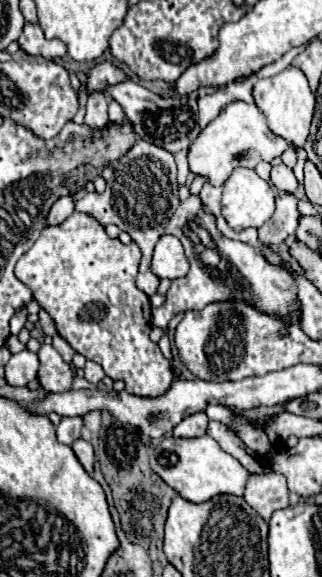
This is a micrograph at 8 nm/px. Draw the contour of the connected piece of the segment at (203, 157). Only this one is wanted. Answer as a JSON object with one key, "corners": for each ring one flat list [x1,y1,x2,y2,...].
{"corners":[[232,102,206,128,202,128,198,138,190,144,188,168,196,176,204,176,212,186,222,186,234,168,256,168,258,162,270,162,272,158,280,156,286,148,290,148,290,144,270,132,270,128,266,126,266,118,256,108,256,104]]}

